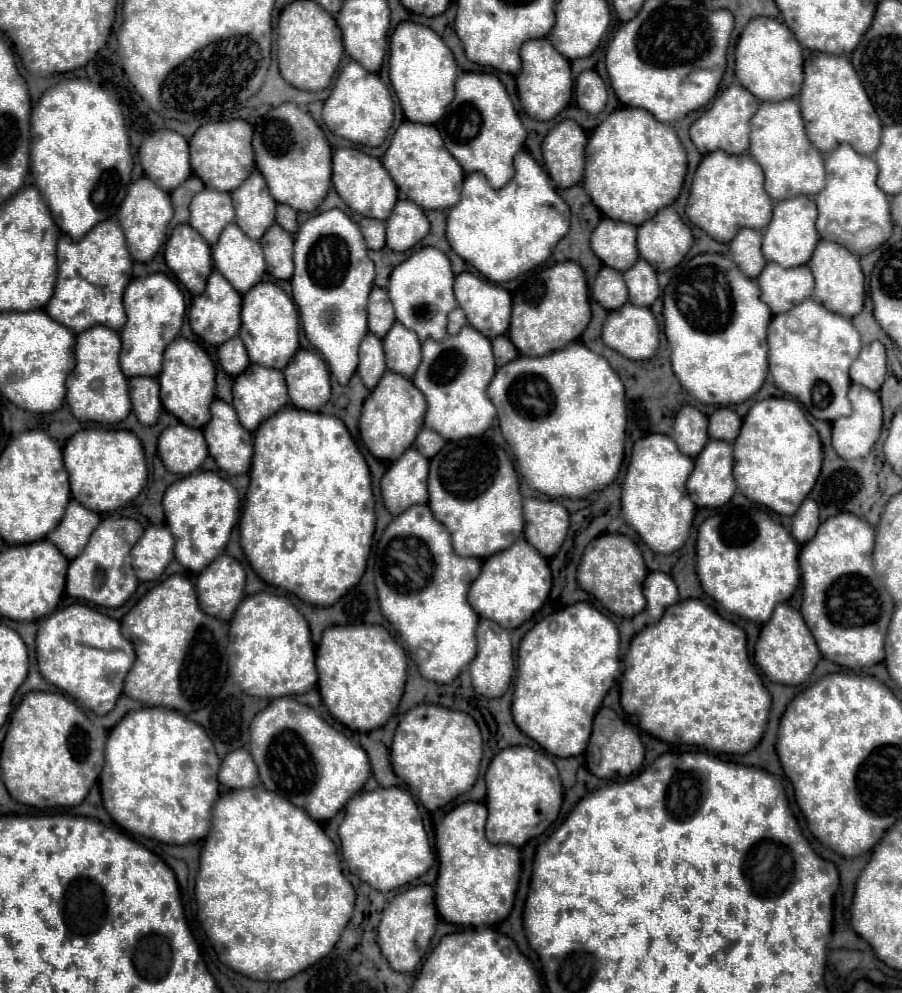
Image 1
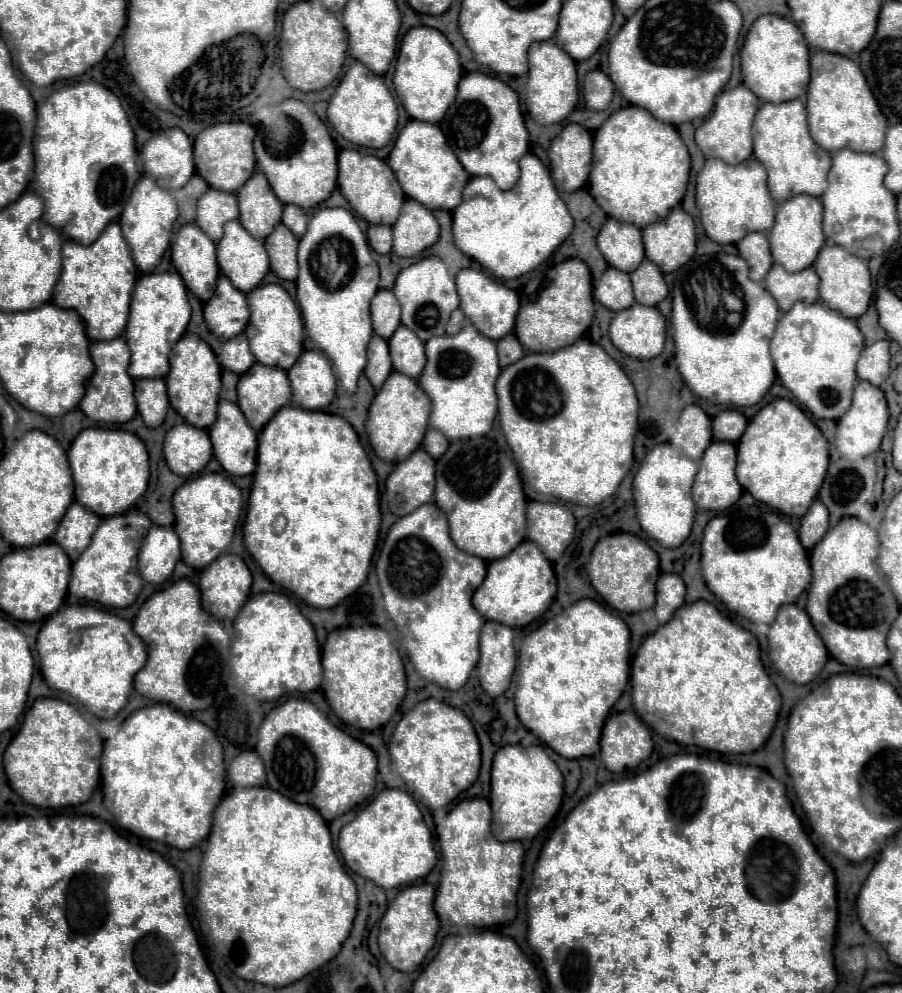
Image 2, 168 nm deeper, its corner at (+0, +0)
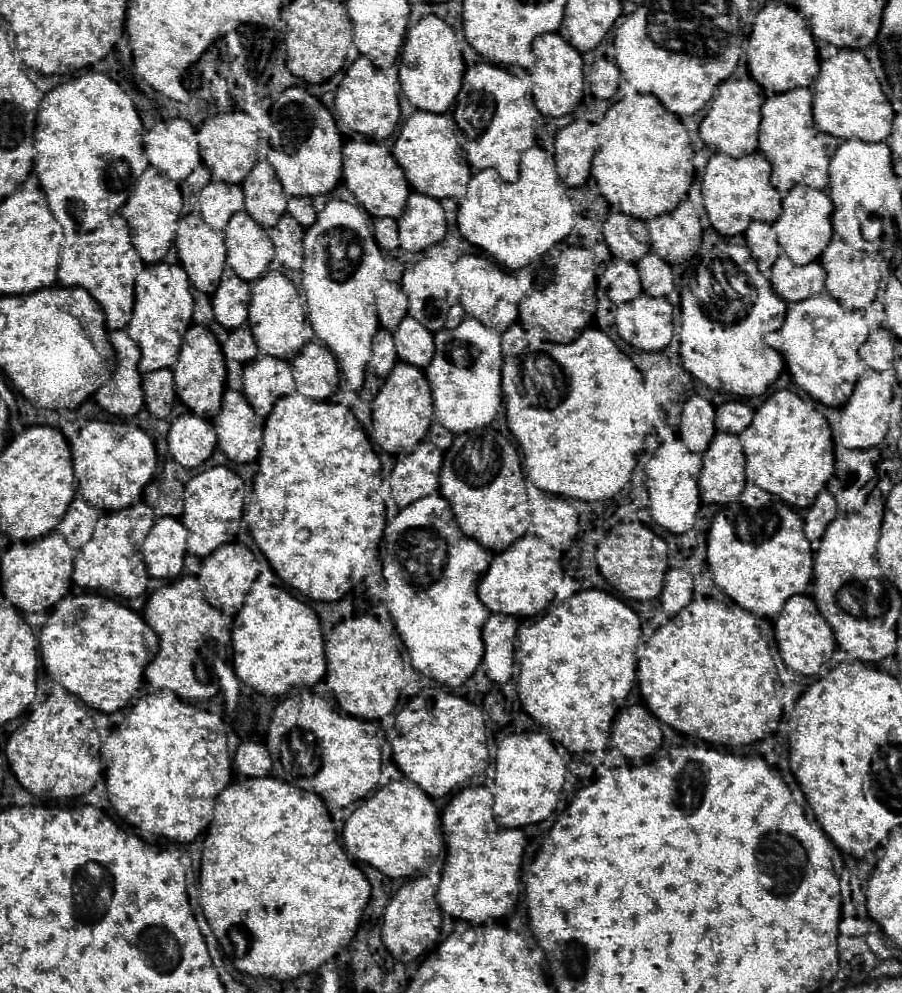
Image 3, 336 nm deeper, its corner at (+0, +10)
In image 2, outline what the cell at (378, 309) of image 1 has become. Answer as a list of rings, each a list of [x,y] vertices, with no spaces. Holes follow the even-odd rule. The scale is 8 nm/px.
[[[379,289],[371,299],[371,319],[375,333],[381,335],[383,339],[389,339],[401,323],[399,315],[401,315],[401,307],[395,295],[389,289]]]

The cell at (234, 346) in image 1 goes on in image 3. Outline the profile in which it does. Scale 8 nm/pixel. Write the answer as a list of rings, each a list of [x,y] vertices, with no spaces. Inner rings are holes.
[[[241,327],[241,329],[231,331],[227,341],[223,343],[223,353],[229,361],[239,361],[239,363],[255,357],[257,355],[257,345],[255,345],[249,329]]]

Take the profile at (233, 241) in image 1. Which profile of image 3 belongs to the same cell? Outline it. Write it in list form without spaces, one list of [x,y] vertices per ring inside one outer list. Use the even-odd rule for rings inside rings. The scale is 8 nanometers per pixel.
[[[245,209],[233,213],[225,227],[227,267],[233,269],[241,279],[251,281],[259,277],[273,255],[273,245],[263,227],[259,227]]]

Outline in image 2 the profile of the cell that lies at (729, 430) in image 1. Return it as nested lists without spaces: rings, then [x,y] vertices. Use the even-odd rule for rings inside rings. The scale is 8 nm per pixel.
[[[725,409],[713,419],[713,439],[735,443],[741,439],[745,427],[747,427],[747,419],[741,413],[733,409]]]

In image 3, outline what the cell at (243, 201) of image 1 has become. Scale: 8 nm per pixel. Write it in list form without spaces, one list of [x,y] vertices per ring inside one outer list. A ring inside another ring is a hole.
[[[259,161],[253,173],[243,181],[245,209],[261,225],[271,227],[285,211],[289,195],[281,189],[275,169],[267,161]]]

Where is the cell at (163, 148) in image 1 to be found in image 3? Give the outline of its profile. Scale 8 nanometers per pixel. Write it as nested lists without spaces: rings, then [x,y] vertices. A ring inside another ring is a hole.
[[[175,117],[163,123],[157,123],[143,135],[143,157],[149,161],[151,167],[155,167],[159,173],[173,181],[185,179],[193,167],[199,163],[199,147],[197,147],[197,137],[189,121],[183,117]]]

